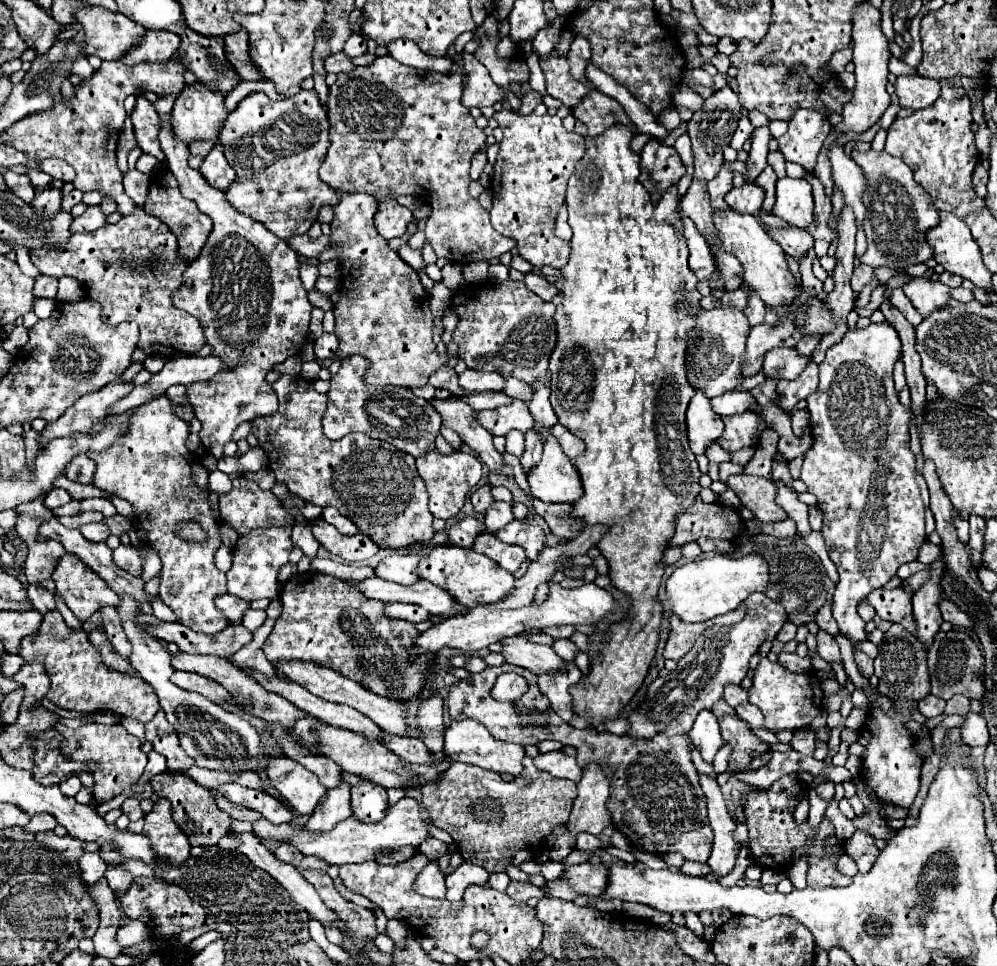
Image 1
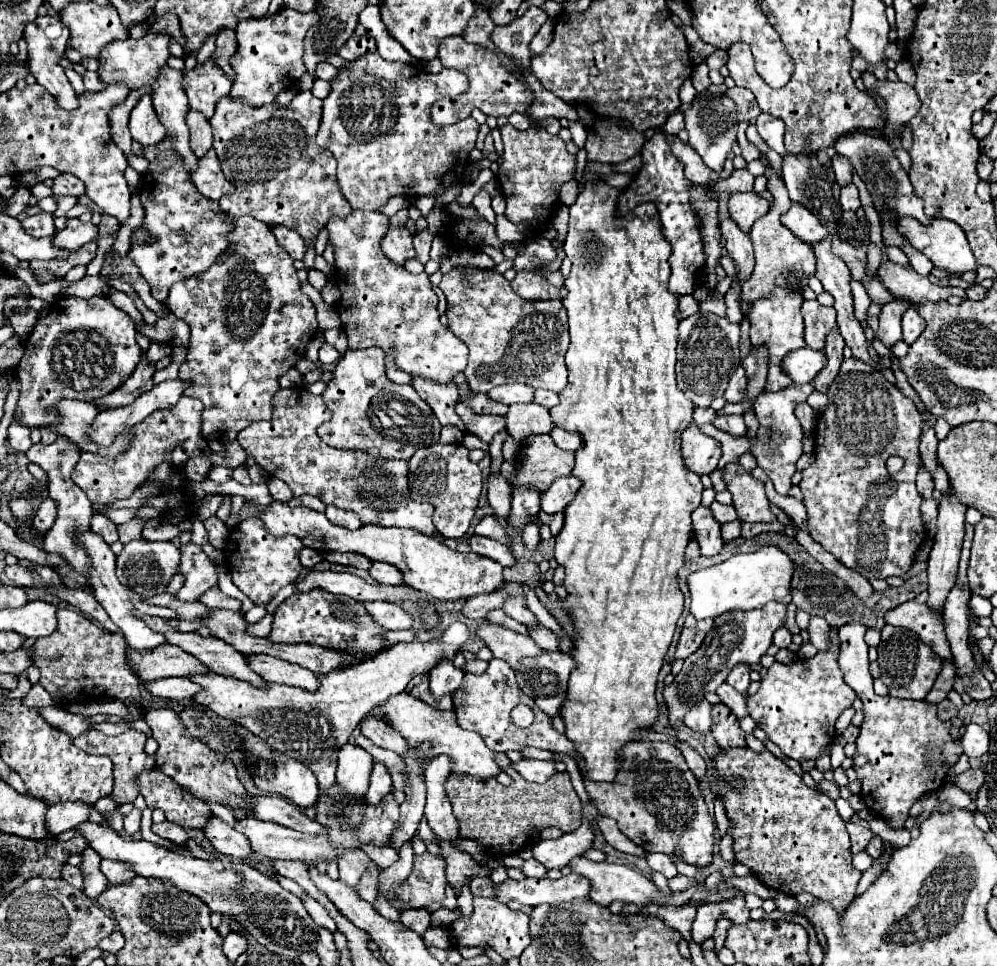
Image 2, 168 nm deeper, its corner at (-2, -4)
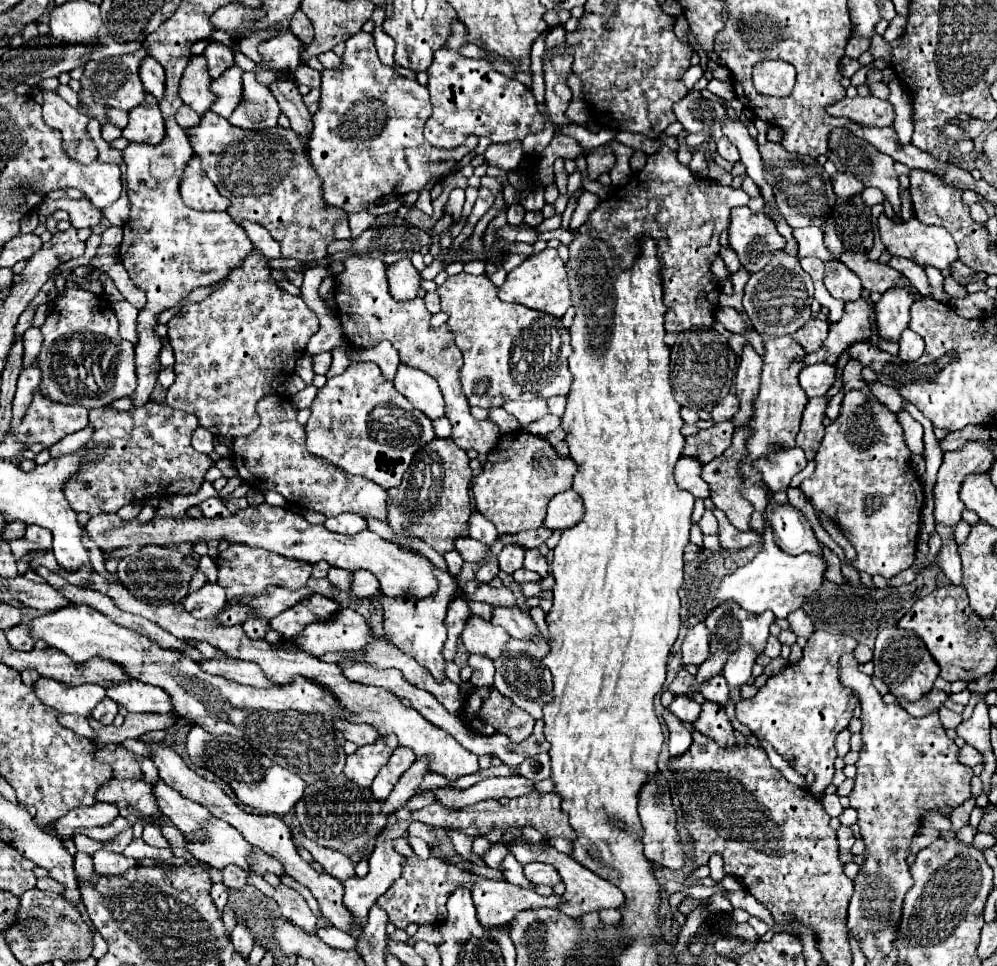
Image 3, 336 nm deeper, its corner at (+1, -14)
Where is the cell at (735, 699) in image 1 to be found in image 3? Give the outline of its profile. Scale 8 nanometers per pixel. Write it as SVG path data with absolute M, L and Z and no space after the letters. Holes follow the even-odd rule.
M742 645L738 651L734 651L724 669L722 669L722 675L726 677L728 685L730 687L742 687L746 685L746 681L750 679L750 673L752 673L752 665L756 661L758 653L752 645Z

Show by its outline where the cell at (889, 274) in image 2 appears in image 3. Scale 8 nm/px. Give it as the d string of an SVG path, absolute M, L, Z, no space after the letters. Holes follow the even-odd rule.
M844 251L840 255L840 261L848 265L862 281L862 287L868 291L878 291L884 293L896 285L896 281L902 277L900 271L882 265L880 261L868 259L866 253L854 253L854 251Z

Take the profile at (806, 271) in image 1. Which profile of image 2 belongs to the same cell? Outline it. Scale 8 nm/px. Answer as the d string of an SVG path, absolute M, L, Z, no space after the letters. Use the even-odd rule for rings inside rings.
M803 301L801 313L805 319L805 339L807 347L821 351L825 345L827 333L837 325L835 323L835 309L833 307L823 307L819 301Z

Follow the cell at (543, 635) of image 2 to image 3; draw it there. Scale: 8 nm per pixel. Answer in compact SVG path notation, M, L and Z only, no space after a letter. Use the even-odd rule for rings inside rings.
M506 605L492 607L490 623L504 627L510 633L510 637L516 639L532 639L532 635L538 633L538 627L532 621L532 617L518 607L506 607Z

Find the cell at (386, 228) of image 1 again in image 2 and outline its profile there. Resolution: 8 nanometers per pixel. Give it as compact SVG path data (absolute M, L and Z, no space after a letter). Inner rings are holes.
M403 225L401 227L389 227L389 231L385 233L385 237L381 241L381 249L391 261L395 261L399 265L403 265L405 259L415 255L413 237L411 237L409 229Z

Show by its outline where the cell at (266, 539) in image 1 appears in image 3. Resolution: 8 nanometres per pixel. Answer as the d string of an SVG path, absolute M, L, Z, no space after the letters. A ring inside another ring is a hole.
M230 545L226 551L218 555L216 565L218 565L218 585L224 587L228 599L236 595L260 595L260 591L264 591L268 585L296 591L304 587L312 575L312 565L308 563L284 559L282 555L276 555L272 551L252 549L244 545Z

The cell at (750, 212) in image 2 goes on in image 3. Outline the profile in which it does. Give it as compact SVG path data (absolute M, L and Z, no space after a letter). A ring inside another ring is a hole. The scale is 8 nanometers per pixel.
M748 207L732 209L728 231L730 231L730 247L738 253L738 259L748 273L756 273L756 271L764 269L770 263L772 255L786 247L786 239L776 231L774 221L768 215L764 215L762 211L754 213Z

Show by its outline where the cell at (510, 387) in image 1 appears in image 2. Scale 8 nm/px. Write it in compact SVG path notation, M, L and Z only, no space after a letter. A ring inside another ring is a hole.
M535 389L535 399L533 401L547 407L547 409L551 409L551 407L555 407L559 403L559 397L555 393L547 391L547 389Z

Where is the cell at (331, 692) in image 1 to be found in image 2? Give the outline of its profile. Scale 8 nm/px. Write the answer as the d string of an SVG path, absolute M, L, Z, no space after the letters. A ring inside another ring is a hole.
M249 655L249 665L255 673L265 677L265 681L269 683L291 685L305 689L309 693L315 693L319 689L319 677L297 663L289 663L285 659L271 655Z

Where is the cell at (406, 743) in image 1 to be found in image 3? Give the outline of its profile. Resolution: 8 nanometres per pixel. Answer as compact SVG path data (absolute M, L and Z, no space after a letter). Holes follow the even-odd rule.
M336 717L334 723L336 723L336 729L340 729L342 735L344 735L348 741L356 743L356 745L366 745L366 743L372 743L372 741L376 741L376 739L380 737L380 735L378 735L372 727L368 727L368 725L356 725L356 723L350 723L350 721L340 719L340 717Z

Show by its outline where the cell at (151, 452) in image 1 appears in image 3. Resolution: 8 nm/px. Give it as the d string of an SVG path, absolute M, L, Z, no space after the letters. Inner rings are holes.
M36 389L32 405L28 407L26 415L10 431L26 447L30 447L32 443L52 447L62 437L76 433L86 425L88 425L88 409L80 405L56 403L46 395L42 395L40 389Z

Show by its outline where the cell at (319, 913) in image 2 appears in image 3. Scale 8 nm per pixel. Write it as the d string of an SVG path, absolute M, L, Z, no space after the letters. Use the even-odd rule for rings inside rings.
M248 869L248 873L250 873L248 875L248 885L256 887L266 897L274 899L278 903L278 909L282 911L282 915L286 919L290 919L294 925L302 927L306 933L316 933L316 917L310 911L306 899L298 891L286 887L284 883L280 883L278 887L272 887L258 873L252 873L250 869Z

